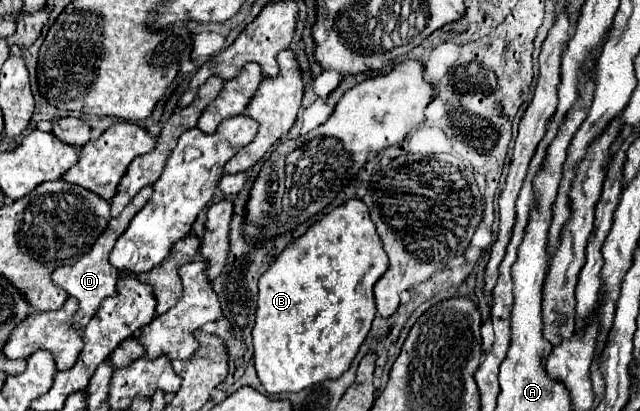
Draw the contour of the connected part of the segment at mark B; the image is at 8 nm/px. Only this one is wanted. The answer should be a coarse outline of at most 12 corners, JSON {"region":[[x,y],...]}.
{"region":[[352,198],[258,282],[268,394],[342,376],[388,270]]}

